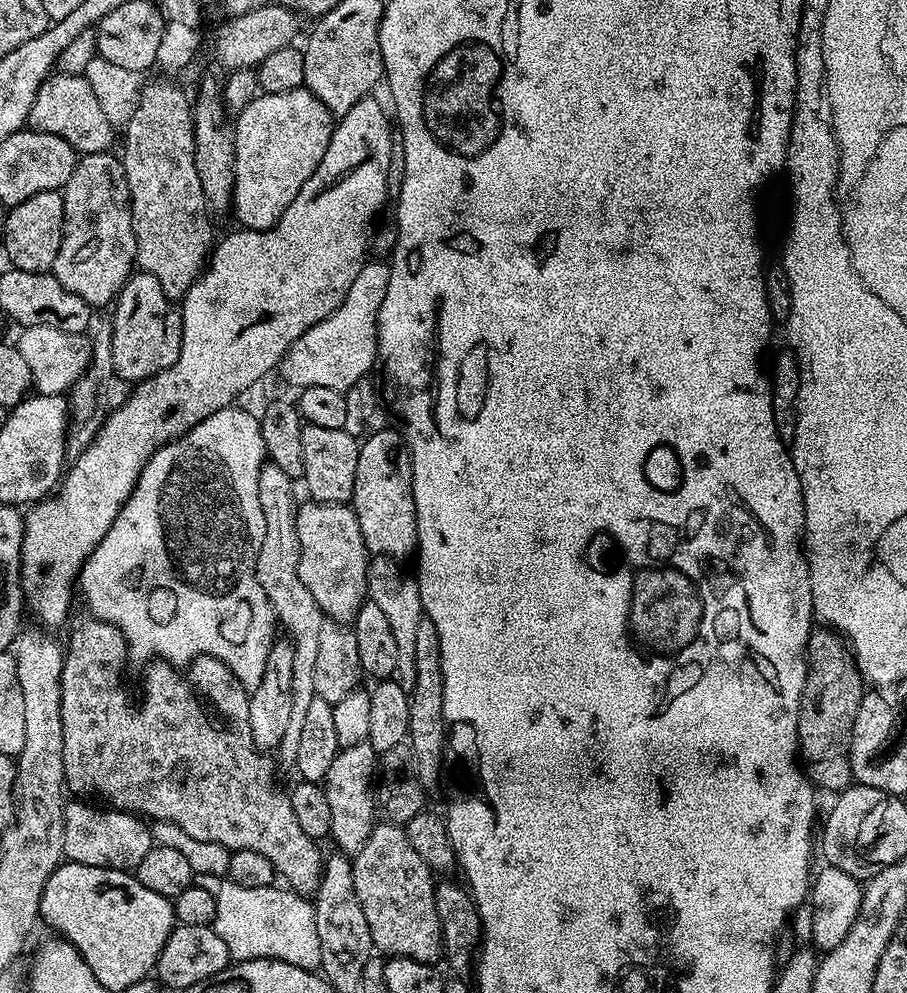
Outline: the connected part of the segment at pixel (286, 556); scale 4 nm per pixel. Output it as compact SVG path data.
M271 462L265 463L260 472L258 482L258 502L262 502L262 518L266 518L266 534L262 538L262 550L258 550L256 577L266 590L266 598L272 604L272 611L281 629L285 628L294 646L294 686L292 697L294 706L290 709L290 723L286 725L286 734L282 737L278 749L278 760L281 765L295 765L298 758L298 746L302 742L302 726L306 723L306 709L316 697L314 690L314 662L318 658L318 634L322 634L322 626L326 617L320 611L318 602L314 602L314 594L306 586L302 586L302 578L298 578L298 558L300 543L298 542L298 522L296 521L296 488L293 477L280 470Z

